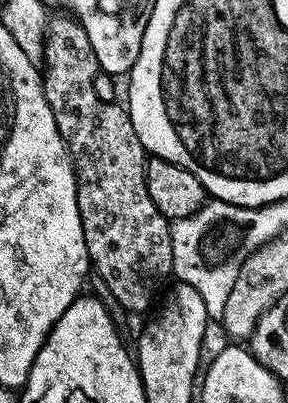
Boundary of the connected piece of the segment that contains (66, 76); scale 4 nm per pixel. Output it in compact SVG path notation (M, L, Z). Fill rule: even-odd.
M52 16L47 22L47 32L44 39L44 55L41 64L41 76L43 79L43 90L45 91L46 102L49 103L50 110L53 111L54 122L57 123L59 134L62 135L67 147L67 151L71 156L72 165L75 169L75 183L77 185L77 203L78 213L82 219L82 233L86 243L86 251L88 260L91 262L92 268L99 273L102 281L109 289L112 297L127 311L133 313L141 313L152 308L151 301L155 291L159 285L173 273L173 249L171 223L166 217L161 215L157 210L157 205L153 203L153 199L149 197L147 185L147 152L141 139L134 130L132 117L127 113L126 108L117 101L107 101L101 99L97 95L95 76L101 72L97 63L97 55L93 55L93 43L89 43L89 35L85 35L85 27L81 27L81 23L75 20L74 16L67 17Z

